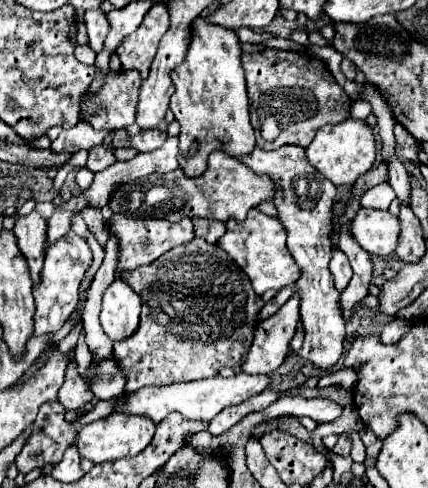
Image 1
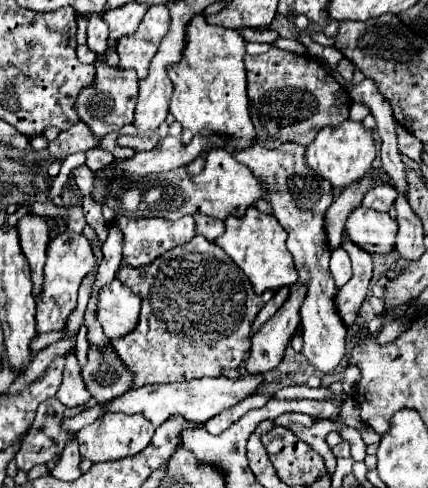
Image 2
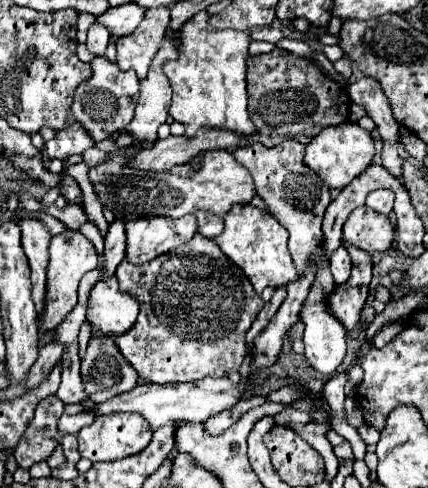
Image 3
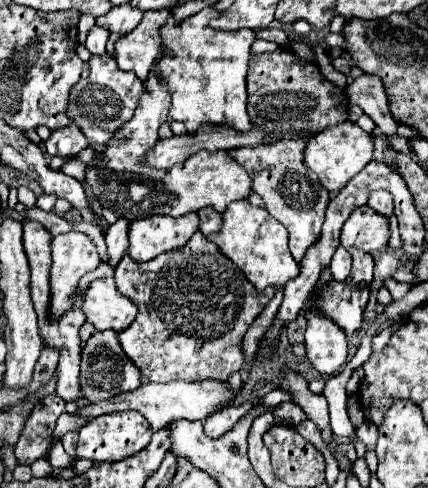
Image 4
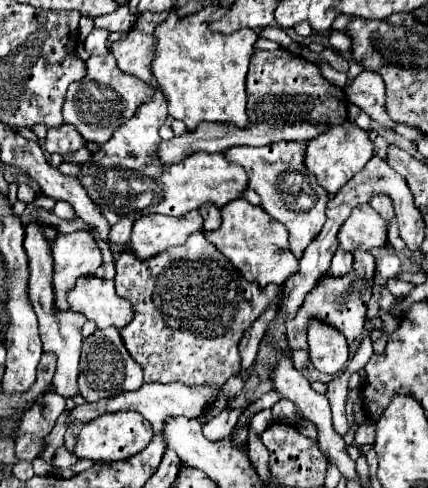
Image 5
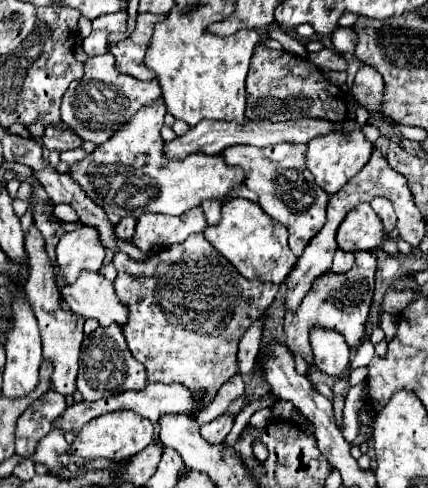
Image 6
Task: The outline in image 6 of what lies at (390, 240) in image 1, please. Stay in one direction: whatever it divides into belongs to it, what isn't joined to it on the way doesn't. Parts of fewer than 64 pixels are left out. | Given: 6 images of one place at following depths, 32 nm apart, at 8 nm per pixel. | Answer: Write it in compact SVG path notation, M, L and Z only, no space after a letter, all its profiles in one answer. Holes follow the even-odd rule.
M360 204L338 228L338 246L346 252L376 250L382 246L384 238L386 234L382 220L376 216L370 204Z

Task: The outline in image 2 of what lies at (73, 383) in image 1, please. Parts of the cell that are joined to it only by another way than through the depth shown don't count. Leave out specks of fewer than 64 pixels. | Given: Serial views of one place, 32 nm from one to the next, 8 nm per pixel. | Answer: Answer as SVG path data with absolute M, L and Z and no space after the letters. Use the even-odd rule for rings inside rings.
M74 352L66 354L64 382L62 382L56 398L58 398L64 406L68 406L68 408L72 408L72 406L84 406L84 404L92 398L90 392L86 390L86 384L84 384L84 380L82 380L82 376L80 376L80 364L78 364Z

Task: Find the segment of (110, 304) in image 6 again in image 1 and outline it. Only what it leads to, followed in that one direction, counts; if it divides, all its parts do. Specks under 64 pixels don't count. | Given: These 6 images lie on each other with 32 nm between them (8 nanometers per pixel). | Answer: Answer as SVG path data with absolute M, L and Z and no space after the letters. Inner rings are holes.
M114 280L108 286L102 300L100 324L110 340L126 340L136 332L136 326L140 324L140 304L140 296L132 292L126 282Z

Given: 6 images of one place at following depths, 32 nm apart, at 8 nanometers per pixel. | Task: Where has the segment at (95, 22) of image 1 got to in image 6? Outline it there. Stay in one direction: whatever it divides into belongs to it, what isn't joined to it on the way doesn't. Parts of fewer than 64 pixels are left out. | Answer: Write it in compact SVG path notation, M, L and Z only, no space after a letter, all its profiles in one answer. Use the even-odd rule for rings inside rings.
M92 30L92 34L84 40L82 48L84 48L84 52L88 56L106 54L108 52L108 32L104 32L104 30Z

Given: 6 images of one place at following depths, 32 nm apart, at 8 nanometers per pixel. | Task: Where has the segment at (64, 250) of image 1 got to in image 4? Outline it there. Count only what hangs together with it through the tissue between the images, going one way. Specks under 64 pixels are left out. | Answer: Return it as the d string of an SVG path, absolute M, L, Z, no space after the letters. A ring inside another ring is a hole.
M66 232L52 238L52 266L50 266L50 288L52 288L52 304L48 306L50 318L58 320L64 312L72 310L72 296L78 290L78 280L94 270L100 264L100 256L96 252L94 242L82 232Z

